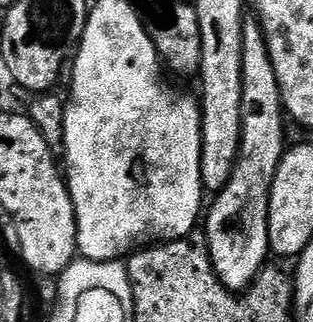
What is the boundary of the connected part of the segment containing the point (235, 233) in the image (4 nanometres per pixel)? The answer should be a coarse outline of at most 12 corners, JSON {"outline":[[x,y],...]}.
{"outline":[[256,21],[243,28],[241,143],[203,218],[217,279],[243,292],[270,257],[287,115]]}

